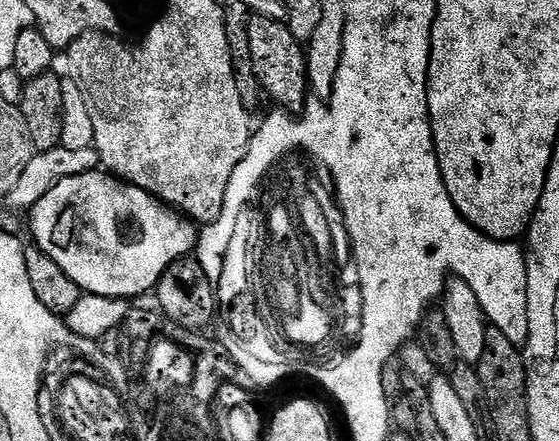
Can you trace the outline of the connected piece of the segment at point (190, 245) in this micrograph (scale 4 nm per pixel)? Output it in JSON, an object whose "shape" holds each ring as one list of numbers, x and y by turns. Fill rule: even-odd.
{"shape":[[105,171,76,175,56,183,48,191,48,195,44,195,44,199,40,199,40,203,36,203,34,208,29,210,28,217,30,217,30,233,34,236,33,244,45,251,52,259,56,259,56,263,60,263,64,275,68,275,68,279,76,282,82,289,83,294,91,293,92,295,124,297,127,299,142,297,149,289,151,292,157,286,158,280,164,275,166,268,173,261,177,261,180,257,191,256,195,252,200,232,199,226,191,218,179,215,171,206,159,201,157,197,152,196,151,193,146,192,145,189,140,188,138,185,132,185,129,181,121,180]]}

